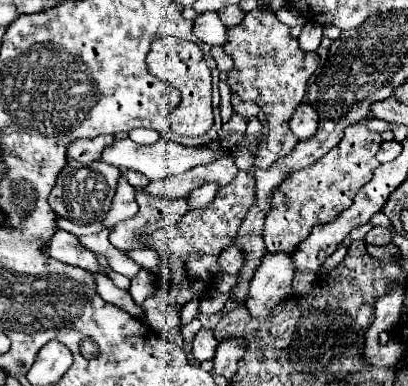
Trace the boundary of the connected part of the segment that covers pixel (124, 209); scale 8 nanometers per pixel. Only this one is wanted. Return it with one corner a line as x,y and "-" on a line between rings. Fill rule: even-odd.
123,177
119,179
117,193
113,197
111,209
103,219
105,227
115,227
119,221
125,221
137,213
137,203
135,203
135,187
131,187

